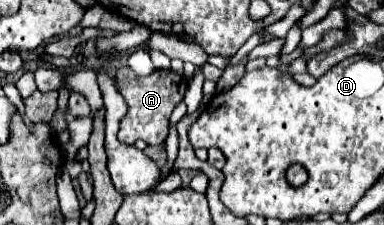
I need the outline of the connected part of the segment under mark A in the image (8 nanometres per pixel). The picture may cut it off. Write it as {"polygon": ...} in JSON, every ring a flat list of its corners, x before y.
{"polygon":[[120,67,116,71,116,89,130,105,130,111,120,125,118,139,126,145,134,145,134,141,138,139,146,141,148,145,162,145,168,135,170,113,184,99,186,87,188,87,188,79,174,71,154,71,146,77,138,77,128,67]]}

